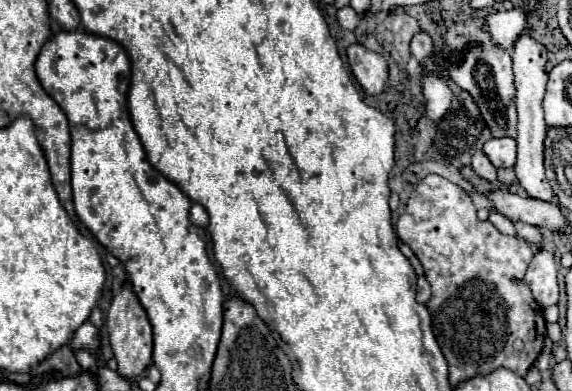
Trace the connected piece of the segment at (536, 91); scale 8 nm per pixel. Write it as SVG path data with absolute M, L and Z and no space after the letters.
M520 36L518 42L514 44L512 50L512 60L514 60L514 82L516 82L516 108L518 108L518 160L516 160L516 176L520 186L528 192L530 198L538 200L554 200L552 186L548 178L544 176L544 138L546 138L546 122L544 122L544 112L542 112L542 98L544 98L544 88L546 88L546 48L538 42L534 42L530 36Z

